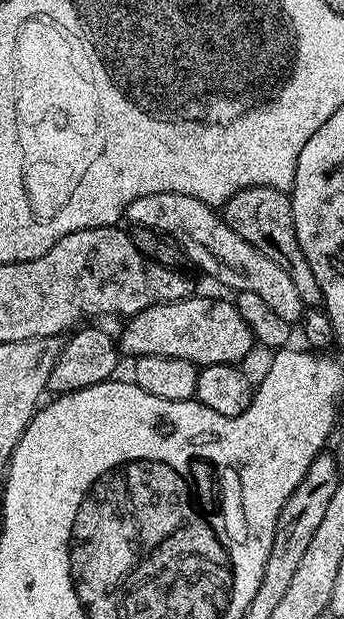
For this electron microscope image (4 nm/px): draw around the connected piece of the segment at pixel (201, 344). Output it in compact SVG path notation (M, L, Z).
M190 296L181 298L178 302L167 304L155 304L151 308L143 308L139 313L132 315L129 322L119 334L119 350L122 355L133 354L134 359L143 356L171 356L179 360L193 362L198 368L203 366L214 366L220 362L226 364L241 364L241 361L252 352L255 347L255 339L251 328L239 316L236 305L232 301L224 302L221 298L197 298Z

